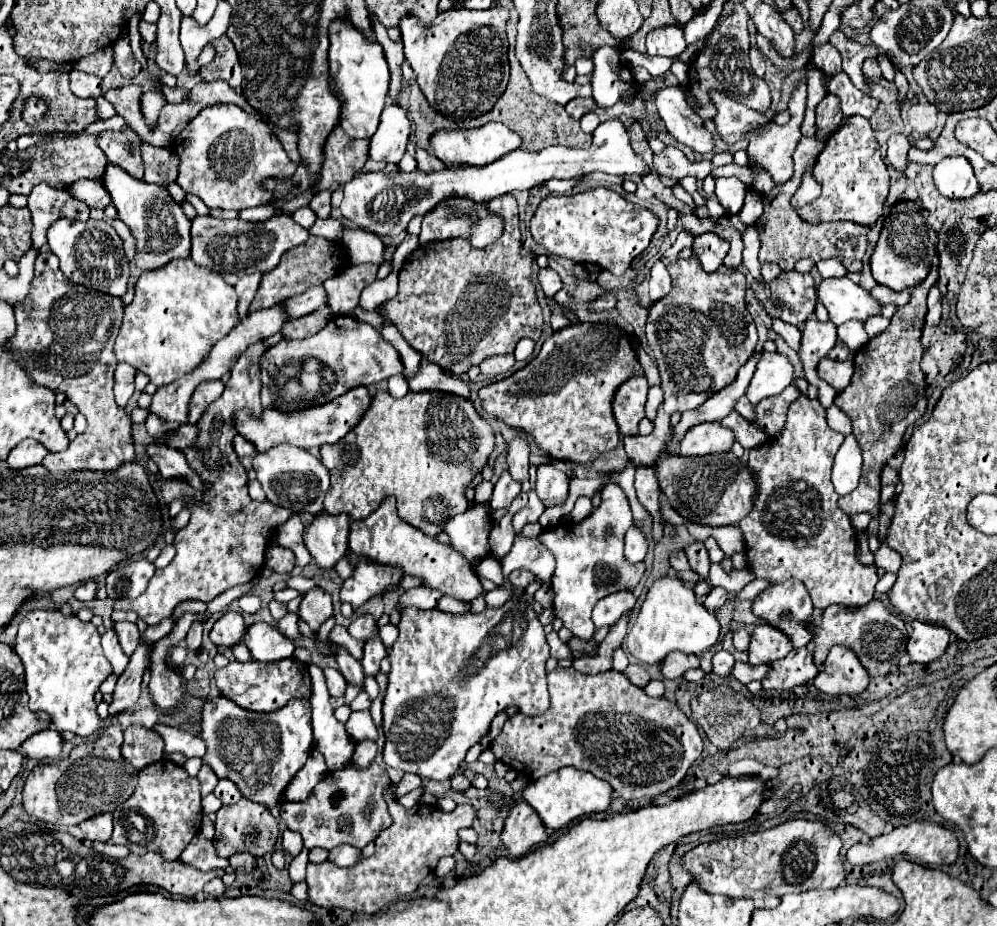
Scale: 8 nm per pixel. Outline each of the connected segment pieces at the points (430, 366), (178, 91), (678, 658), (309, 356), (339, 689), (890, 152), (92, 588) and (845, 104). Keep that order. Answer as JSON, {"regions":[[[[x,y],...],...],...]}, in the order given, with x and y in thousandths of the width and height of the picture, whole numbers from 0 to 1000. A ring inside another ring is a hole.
{"regions":[[[[424,387],[420,393],[420,400],[414,406],[406,406],[406,410],[414,423],[442,421],[442,423],[452,423],[452,425],[470,430],[468,413],[464,413],[460,406],[448,404],[446,400],[442,400],[442,395],[430,391],[428,387]]],[[[170,93],[163,95],[163,102],[165,102],[168,110],[176,110],[176,112],[178,110],[186,110],[188,104],[190,104],[188,97],[184,97],[184,95],[170,95]]],[[[675,704],[675,706],[669,706],[667,715],[663,715],[665,732],[683,732],[693,721],[701,721],[701,711],[697,706]]],[[[352,341],[332,343],[324,356],[320,356],[316,363],[310,363],[306,367],[286,367],[284,365],[280,371],[276,371],[272,378],[266,380],[266,384],[262,387],[262,397],[264,397],[262,400],[264,441],[276,438],[280,443],[304,443],[304,441],[328,436],[328,434],[336,432],[338,428],[350,423],[352,419],[370,417],[370,415],[388,410],[394,404],[406,406],[400,380],[392,374],[392,369],[388,369],[374,352],[360,348]]],[[[326,721],[326,732],[328,732],[328,743],[330,743],[330,749],[332,752],[344,752],[346,749],[346,732],[340,724],[336,721]]],[[[896,145],[892,149],[892,160],[890,160],[890,173],[892,177],[900,184],[900,186],[908,186],[908,181],[912,179],[912,171],[910,164],[914,160],[914,153],[908,145]]],[[[93,626],[89,629],[83,629],[77,637],[75,637],[75,646],[81,648],[81,650],[89,650],[95,646],[95,639],[97,639],[97,631]]],[[[842,78],[836,82],[834,91],[831,91],[831,99],[842,104],[844,108],[844,119],[846,119],[846,127],[854,127],[854,125],[866,125],[872,127],[878,117],[880,117],[880,108],[876,104],[866,102],[848,78]]]]}

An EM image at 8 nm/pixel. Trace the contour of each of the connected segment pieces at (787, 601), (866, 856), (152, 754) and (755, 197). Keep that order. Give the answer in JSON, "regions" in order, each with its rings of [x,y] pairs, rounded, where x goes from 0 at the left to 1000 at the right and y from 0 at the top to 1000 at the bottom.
{"regions":[[[[803,629],[773,633],[757,646],[755,663],[791,685],[795,700],[805,700],[813,693],[813,683],[805,674],[813,665],[813,646]]],[[[914,888],[912,892],[902,892],[892,901],[884,901],[880,905],[872,905],[870,909],[856,911],[850,920],[850,929],[854,933],[874,933],[896,924],[906,924],[926,935],[944,935],[944,933],[956,933],[960,929],[960,922],[962,922],[962,907],[956,896],[942,892],[938,888]]],[[[133,782],[125,788],[121,814],[129,825],[141,832],[163,819],[163,806],[163,797],[155,788],[149,788],[143,782]]],[[[751,205],[749,207],[749,214],[747,214],[747,220],[745,220],[745,227],[741,229],[741,235],[745,242],[753,244],[759,240],[761,231],[765,229],[765,218],[763,218],[763,212],[757,207],[757,205]]]]}

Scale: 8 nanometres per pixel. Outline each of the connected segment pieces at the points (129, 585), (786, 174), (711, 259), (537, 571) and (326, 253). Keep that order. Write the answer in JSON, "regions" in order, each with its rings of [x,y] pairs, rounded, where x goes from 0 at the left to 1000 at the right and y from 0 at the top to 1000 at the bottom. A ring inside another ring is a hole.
{"regions":[[[[137,603],[131,605],[107,622],[107,644],[109,646],[137,646],[145,639],[149,626],[155,620],[155,611],[145,605]]],[[[801,91],[793,104],[793,130],[787,136],[765,136],[763,138],[763,147],[759,147],[759,143],[751,149],[751,158],[749,158],[749,166],[753,173],[757,173],[757,179],[767,184],[775,199],[785,199],[795,190],[795,162],[799,158],[799,153],[803,151],[803,132],[805,132],[805,123],[807,123],[807,108],[809,108],[809,93]]],[[[709,251],[695,259],[695,274],[701,279],[707,294],[717,294],[725,285],[729,272],[731,272],[731,261],[727,261],[715,251]]],[[[517,579],[517,585],[515,585],[515,592],[511,594],[511,598],[507,598],[507,600],[503,600],[503,603],[491,598],[490,602],[501,605],[507,624],[504,634],[509,635],[512,639],[514,639],[515,632],[511,632],[510,623],[511,620],[513,620],[515,616],[519,616],[519,613],[527,613],[527,616],[535,618],[543,629],[549,629],[549,631],[553,629],[553,622],[555,622],[555,616],[557,616],[557,603],[555,603],[555,598],[543,587],[541,581],[523,581],[523,579]]],[[[312,255],[304,266],[296,266],[294,270],[290,270],[290,274],[286,274],[282,279],[282,285],[278,287],[278,292],[272,292],[272,294],[264,296],[260,313],[258,313],[258,320],[256,320],[254,328],[252,328],[252,337],[262,335],[262,333],[278,330],[286,322],[302,317],[310,309],[324,307],[328,300],[340,296],[342,292],[346,292],[350,287],[352,287],[352,283],[350,283],[350,276],[348,276],[344,266],[340,266],[338,261],[320,257],[320,255]]]]}

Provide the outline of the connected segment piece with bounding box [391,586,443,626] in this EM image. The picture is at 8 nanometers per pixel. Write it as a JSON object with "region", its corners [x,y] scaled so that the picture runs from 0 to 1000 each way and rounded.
{"region":[[[418,633],[418,635],[412,635],[412,637],[404,639],[398,657],[396,657],[394,663],[392,663],[392,672],[394,672],[394,675],[399,676],[401,672],[401,658],[403,658],[404,654],[436,657],[442,644],[444,644],[444,641],[442,641],[440,637],[430,637],[430,633]]]}

